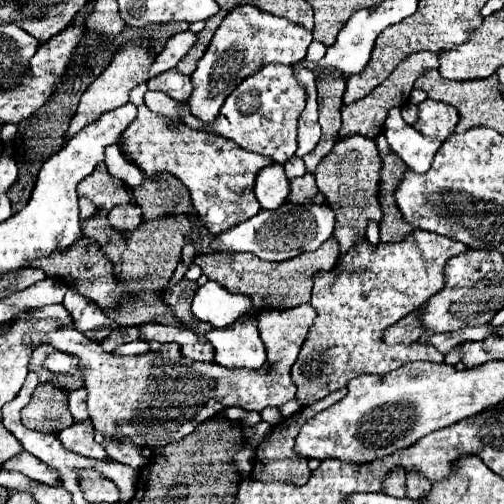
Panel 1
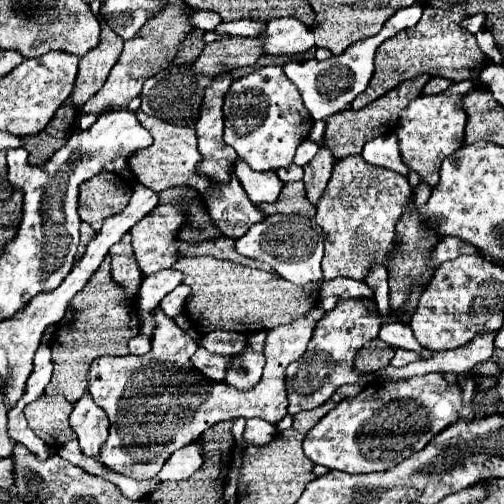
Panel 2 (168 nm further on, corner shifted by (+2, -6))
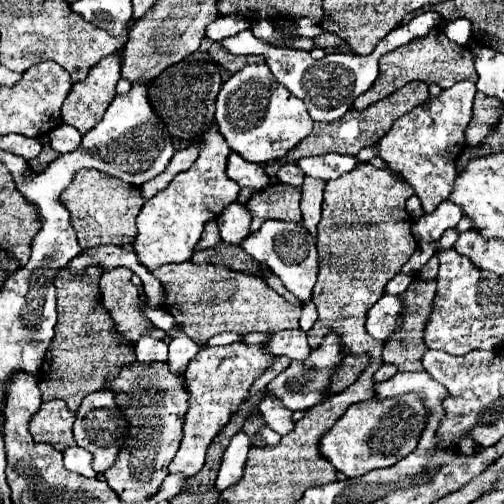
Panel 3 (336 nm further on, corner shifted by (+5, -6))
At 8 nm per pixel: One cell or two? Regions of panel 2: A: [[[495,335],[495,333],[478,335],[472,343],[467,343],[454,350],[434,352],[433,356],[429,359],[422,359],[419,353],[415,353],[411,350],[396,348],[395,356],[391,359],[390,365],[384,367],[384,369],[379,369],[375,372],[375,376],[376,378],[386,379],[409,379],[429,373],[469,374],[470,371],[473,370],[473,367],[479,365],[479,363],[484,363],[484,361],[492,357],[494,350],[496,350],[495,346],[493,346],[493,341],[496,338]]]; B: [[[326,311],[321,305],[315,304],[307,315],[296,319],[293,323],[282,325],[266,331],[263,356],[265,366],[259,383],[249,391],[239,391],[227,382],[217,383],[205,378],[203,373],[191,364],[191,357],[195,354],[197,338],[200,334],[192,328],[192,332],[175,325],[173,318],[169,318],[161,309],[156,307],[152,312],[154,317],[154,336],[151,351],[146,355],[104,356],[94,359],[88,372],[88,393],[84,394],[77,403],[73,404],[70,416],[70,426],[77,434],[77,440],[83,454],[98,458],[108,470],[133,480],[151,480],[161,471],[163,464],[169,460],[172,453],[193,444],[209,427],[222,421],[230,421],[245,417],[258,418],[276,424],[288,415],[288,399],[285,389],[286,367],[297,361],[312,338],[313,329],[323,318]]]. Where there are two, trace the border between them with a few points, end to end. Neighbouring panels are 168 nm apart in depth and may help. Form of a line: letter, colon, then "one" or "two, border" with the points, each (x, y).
A: two, border (421, 358), (400, 367), (390, 365)
B: two, border (88, 393), (104, 410), (109, 422), (108, 434), (99, 448), (98, 457)

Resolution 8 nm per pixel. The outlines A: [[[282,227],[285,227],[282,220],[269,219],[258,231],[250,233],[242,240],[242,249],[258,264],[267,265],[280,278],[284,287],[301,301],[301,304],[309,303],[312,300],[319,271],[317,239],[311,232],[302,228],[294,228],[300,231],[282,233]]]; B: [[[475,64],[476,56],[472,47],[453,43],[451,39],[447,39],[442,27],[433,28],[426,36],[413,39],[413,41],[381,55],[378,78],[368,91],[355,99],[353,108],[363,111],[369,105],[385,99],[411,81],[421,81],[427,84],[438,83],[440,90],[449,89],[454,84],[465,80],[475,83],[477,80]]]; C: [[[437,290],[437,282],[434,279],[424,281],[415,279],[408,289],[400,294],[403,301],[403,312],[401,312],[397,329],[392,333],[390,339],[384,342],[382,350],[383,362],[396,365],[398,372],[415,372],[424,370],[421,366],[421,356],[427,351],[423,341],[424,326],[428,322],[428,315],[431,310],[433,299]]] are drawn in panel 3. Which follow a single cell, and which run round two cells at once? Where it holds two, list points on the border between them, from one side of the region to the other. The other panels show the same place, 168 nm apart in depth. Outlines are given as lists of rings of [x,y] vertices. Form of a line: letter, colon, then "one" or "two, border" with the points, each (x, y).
A: one
B: one
C: one

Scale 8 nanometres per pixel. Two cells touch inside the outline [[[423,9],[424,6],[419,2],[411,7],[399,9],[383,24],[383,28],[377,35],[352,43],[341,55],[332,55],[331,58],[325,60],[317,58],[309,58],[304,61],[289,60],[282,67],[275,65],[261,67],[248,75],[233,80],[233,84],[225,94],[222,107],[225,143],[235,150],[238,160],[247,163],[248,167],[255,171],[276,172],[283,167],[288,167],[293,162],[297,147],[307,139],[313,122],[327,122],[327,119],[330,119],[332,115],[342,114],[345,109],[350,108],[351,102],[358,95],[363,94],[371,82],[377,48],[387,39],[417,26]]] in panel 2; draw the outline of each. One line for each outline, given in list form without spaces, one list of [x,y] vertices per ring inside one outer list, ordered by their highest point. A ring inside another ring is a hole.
[[[419,2],[411,5],[411,7],[399,9],[383,24],[383,28],[377,35],[352,43],[341,55],[332,55],[331,58],[325,60],[318,60],[317,58],[309,58],[304,61],[289,60],[282,66],[285,76],[299,91],[303,106],[306,107],[308,114],[314,121],[327,122],[327,119],[330,119],[332,115],[342,114],[345,109],[350,108],[351,102],[358,95],[363,94],[371,82],[374,75],[374,57],[377,48],[387,39],[417,26],[423,9],[424,6]]]
[[[269,65],[261,67],[248,75],[233,80],[233,84],[225,94],[222,107],[224,115],[224,140],[235,150],[238,160],[247,163],[255,171],[277,171],[288,167],[300,143],[307,139],[313,127],[314,119],[308,114],[301,95],[291,81],[285,76],[282,67]]]

